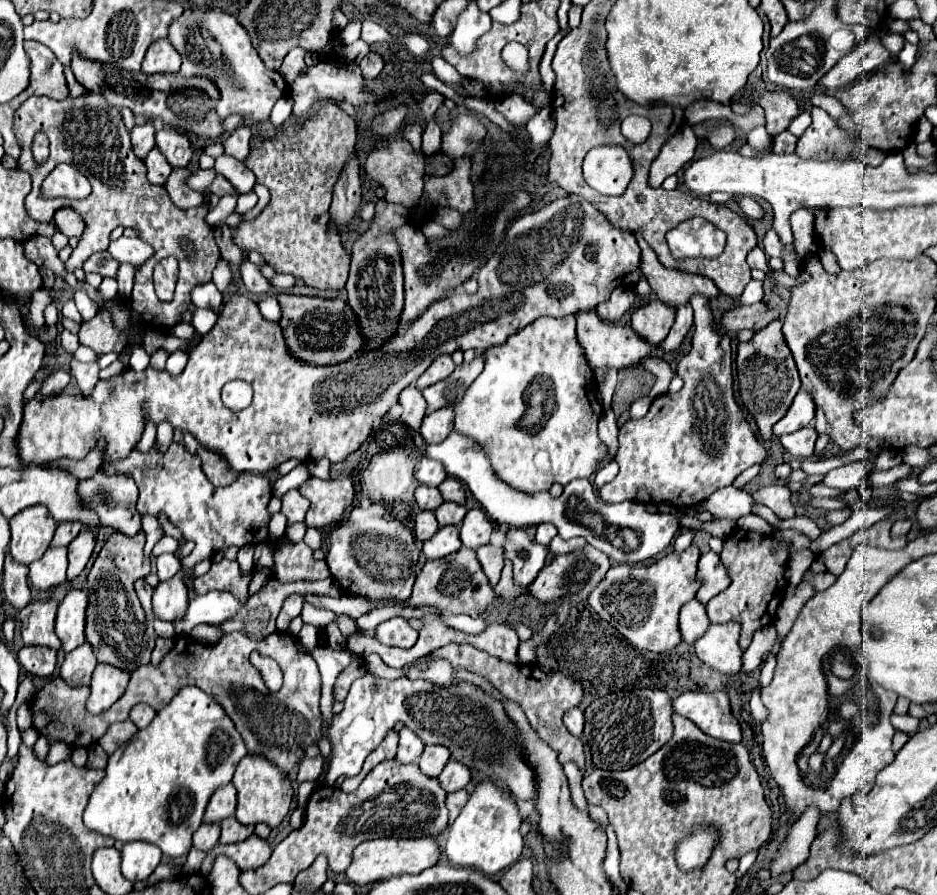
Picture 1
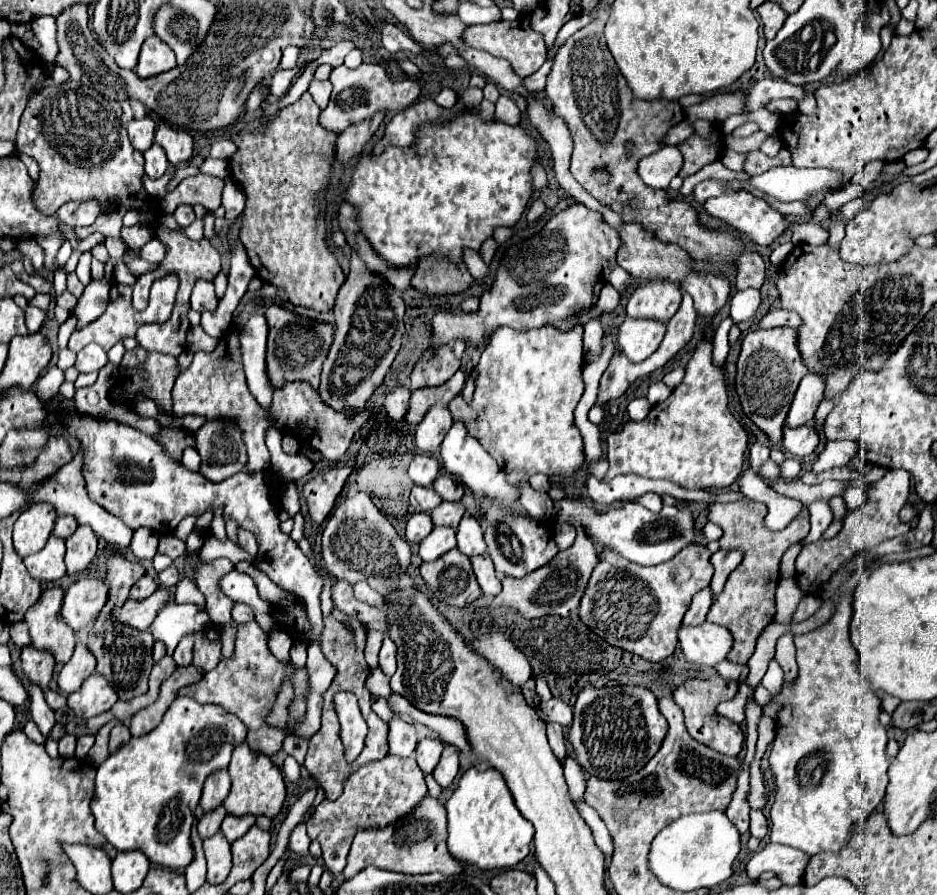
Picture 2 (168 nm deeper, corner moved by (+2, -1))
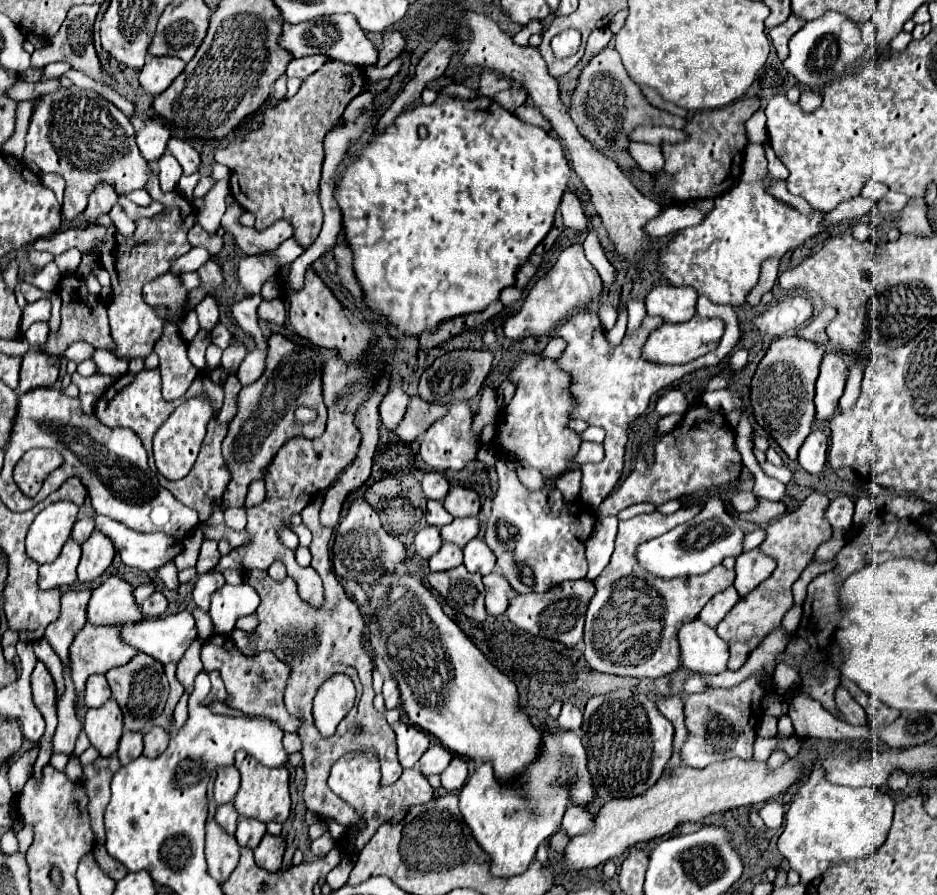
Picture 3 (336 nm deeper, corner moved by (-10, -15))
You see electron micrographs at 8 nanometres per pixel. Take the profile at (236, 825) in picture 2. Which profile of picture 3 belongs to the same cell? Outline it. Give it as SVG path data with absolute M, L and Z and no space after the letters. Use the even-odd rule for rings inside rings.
M241 820L237 824L235 838L237 838L239 846L255 848L261 842L263 836L265 836L265 824L259 822L259 820Z

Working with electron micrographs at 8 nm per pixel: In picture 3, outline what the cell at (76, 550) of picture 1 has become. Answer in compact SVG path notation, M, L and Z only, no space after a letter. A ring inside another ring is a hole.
M95 530L83 544L83 558L77 568L79 580L91 582L91 580L99 578L113 562L113 556L115 556L115 550L113 550L111 538L105 536L103 532Z

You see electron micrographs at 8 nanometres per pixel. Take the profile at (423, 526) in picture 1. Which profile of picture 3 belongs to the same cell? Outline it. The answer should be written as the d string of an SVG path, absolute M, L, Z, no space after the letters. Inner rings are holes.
M425 526L415 534L415 550L421 558L429 560L439 548L441 548L441 536L439 536L439 528L435 526Z

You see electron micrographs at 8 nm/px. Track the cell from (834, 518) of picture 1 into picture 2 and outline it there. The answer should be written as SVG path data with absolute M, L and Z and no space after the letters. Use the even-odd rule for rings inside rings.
M813 502L809 504L809 514L811 514L811 532L807 534L807 538L802 540L802 544L811 544L815 540L821 538L821 534L827 530L833 521L833 514L827 506L827 502Z

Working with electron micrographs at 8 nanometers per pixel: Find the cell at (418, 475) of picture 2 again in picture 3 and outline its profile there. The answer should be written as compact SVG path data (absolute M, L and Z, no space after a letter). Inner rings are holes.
M425 472L421 478L421 486L429 500L443 500L449 492L449 482L441 472Z

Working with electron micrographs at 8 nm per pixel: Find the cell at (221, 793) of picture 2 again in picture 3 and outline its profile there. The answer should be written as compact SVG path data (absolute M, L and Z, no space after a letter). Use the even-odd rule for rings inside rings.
M235 766L219 768L215 784L213 784L213 798L215 798L217 806L233 802L237 790L239 790L239 772L237 772L237 768Z

